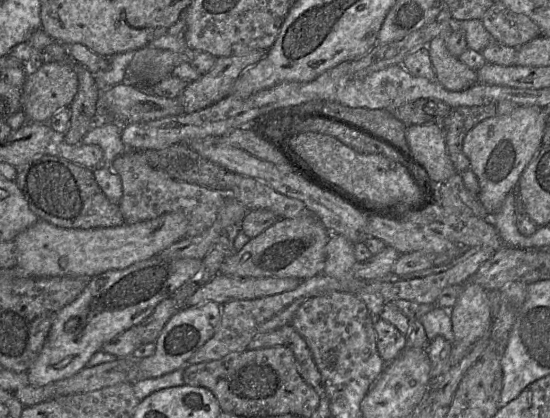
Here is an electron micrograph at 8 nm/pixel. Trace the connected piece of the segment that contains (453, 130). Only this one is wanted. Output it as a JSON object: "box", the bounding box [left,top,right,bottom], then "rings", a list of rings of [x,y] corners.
{"box":[442,104,497,173],"rings":[[[497,104],[459,106],[452,108],[442,121],[449,157],[458,173],[469,169],[470,162],[463,153],[465,135],[479,122],[496,115]]]}

